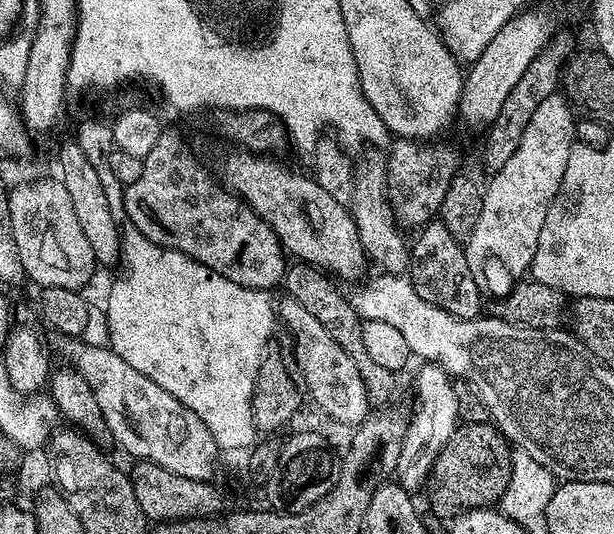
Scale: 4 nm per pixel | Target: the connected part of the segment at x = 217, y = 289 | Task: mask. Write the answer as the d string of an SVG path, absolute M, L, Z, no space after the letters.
M129 220L122 222L121 236L123 238L123 251L121 254L123 277L117 278L112 283L111 290L107 293L107 305L105 305L108 346L121 359L125 359L125 363L129 363L129 367L133 367L133 371L141 371L141 375L153 379L153 383L157 383L157 387L165 387L165 391L169 391L169 395L173 395L173 399L185 403L185 407L189 407L189 411L193 411L193 415L197 415L197 419L201 419L201 423L205 423L205 427L209 427L209 431L213 435L215 442L218 443L220 450L250 450L257 441L257 428L254 423L251 400L254 395L254 381L257 379L258 367L263 359L261 347L266 347L267 340L271 338L277 329L277 309L273 301L271 305L272 294L261 289L241 287L237 283L217 275L217 271L205 268L201 263L194 261L192 257L185 256L181 251L167 249L164 245L153 243Z

